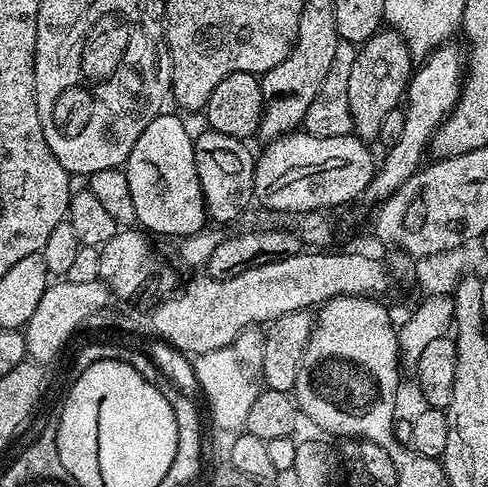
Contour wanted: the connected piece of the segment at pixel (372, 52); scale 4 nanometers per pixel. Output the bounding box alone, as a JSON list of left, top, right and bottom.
[347,28,412,143]

